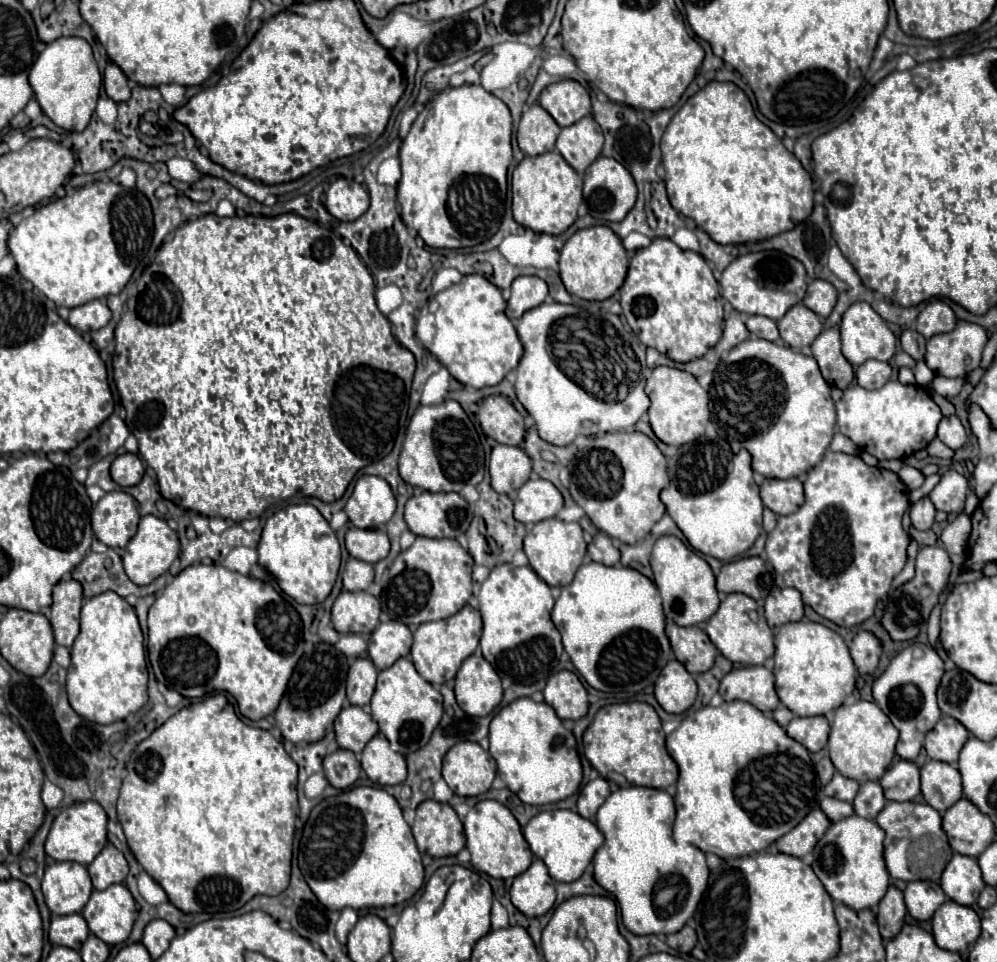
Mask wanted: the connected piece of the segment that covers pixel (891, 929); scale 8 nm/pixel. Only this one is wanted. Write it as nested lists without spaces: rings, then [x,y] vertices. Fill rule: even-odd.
[[[890,886],[878,906],[878,926],[884,940],[892,940],[894,936],[898,936],[898,932],[904,926],[904,916],[906,916],[906,906],[902,892],[896,886]]]

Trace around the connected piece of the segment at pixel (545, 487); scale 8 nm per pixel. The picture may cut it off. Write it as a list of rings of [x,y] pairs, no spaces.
[[[528,480],[514,500],[514,516],[522,524],[536,524],[546,518],[558,516],[562,510],[562,494],[548,480]]]

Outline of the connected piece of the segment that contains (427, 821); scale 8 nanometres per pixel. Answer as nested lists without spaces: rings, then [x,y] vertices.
[[[426,800],[416,808],[412,832],[418,850],[434,858],[456,856],[466,844],[458,814],[450,808],[450,804],[440,804],[436,800]]]

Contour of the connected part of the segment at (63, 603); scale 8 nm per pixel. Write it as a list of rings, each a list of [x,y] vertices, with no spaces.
[[[60,580],[54,586],[52,592],[52,608],[50,608],[50,624],[54,628],[54,640],[60,646],[70,648],[78,636],[78,620],[80,620],[80,608],[82,608],[82,586],[76,580]]]

